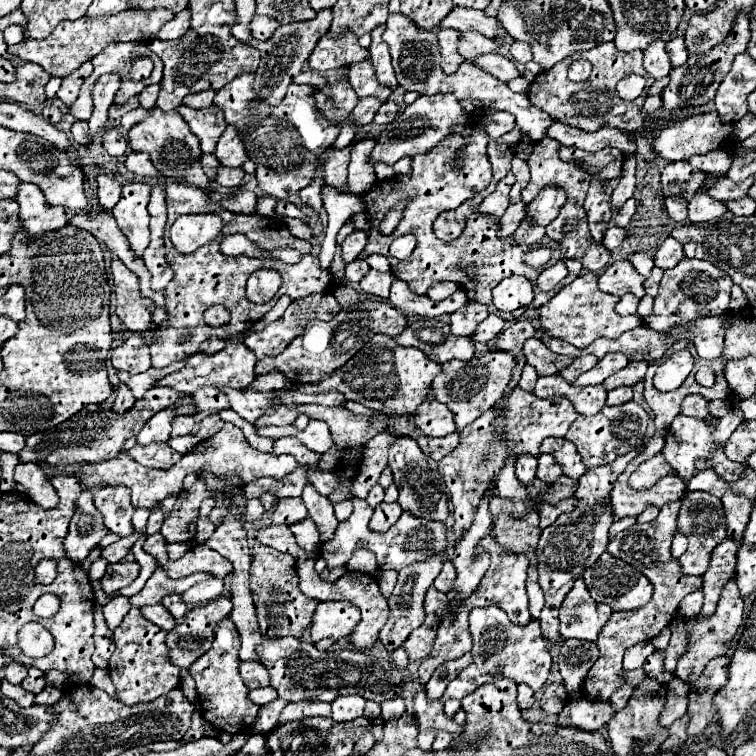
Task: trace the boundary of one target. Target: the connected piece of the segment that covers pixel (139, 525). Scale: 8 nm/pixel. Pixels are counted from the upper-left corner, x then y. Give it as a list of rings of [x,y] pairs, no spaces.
[[[136,509],[136,513],[134,513],[134,517],[132,517],[132,525],[134,525],[134,529],[136,531],[144,531],[144,527],[146,527],[146,521],[148,521],[148,517],[150,517],[150,509]]]

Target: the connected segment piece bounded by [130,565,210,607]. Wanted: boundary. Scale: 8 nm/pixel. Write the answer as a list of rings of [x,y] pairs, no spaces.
[[[158,565],[154,575],[146,581],[144,589],[140,593],[136,593],[134,597],[130,597],[130,603],[134,607],[144,607],[144,605],[156,605],[160,603],[168,593],[184,593],[188,587],[192,587],[194,583],[202,581],[202,579],[208,579],[210,574],[208,573],[195,573],[192,577],[186,577],[186,579],[180,579],[180,581],[174,581],[166,575],[166,571]]]

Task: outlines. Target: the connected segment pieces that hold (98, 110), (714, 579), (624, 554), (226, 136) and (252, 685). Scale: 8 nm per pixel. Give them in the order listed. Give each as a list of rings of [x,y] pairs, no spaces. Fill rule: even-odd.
[[[110,73],[110,75],[102,75],[92,91],[92,99],[94,99],[94,111],[92,117],[88,121],[90,125],[90,135],[94,137],[94,133],[102,127],[106,127],[106,119],[108,119],[108,109],[114,103],[114,95],[120,89],[120,75],[118,73]]]
[[[726,537],[714,551],[710,565],[704,573],[704,607],[700,611],[700,619],[708,619],[716,611],[716,603],[720,599],[722,587],[734,577],[736,567],[736,551],[740,547],[738,539]]]
[[[680,501],[674,503],[666,503],[660,509],[660,515],[656,521],[652,523],[636,523],[634,527],[630,527],[628,531],[622,531],[620,535],[616,535],[614,539],[610,539],[608,543],[608,551],[630,563],[632,567],[636,567],[642,575],[648,577],[648,581],[654,587],[652,599],[640,607],[632,611],[614,612],[612,617],[608,619],[604,631],[600,633],[598,649],[600,649],[600,657],[594,663],[592,671],[588,673],[588,679],[584,679],[582,683],[582,695],[588,699],[600,699],[600,701],[608,701],[610,695],[620,689],[624,685],[622,679],[622,657],[624,651],[636,643],[642,641],[650,641],[654,639],[666,625],[670,625],[670,621],[674,619],[674,613],[678,609],[678,603],[692,591],[702,587],[702,577],[690,577],[684,575],[680,569],[678,559],[672,557],[670,553],[670,545],[672,545],[672,537],[676,533],[676,519],[678,519],[678,511],[680,511]]]
[[[228,125],[226,131],[222,133],[214,155],[216,155],[218,161],[220,161],[222,165],[226,165],[226,167],[242,167],[244,161],[248,159],[246,149],[244,149],[244,143],[242,143],[238,131],[236,131],[232,125]]]
[[[242,661],[240,663],[240,675],[242,681],[248,689],[258,689],[258,687],[268,687],[268,671],[262,663],[258,661]]]

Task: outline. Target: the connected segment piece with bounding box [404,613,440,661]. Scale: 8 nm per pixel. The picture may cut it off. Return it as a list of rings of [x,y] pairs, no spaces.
[[[432,613],[432,615],[426,615],[424,623],[410,633],[410,637],[404,643],[404,649],[410,655],[410,661],[420,661],[420,659],[430,655],[434,639],[436,639],[438,625],[440,625],[440,617]]]

